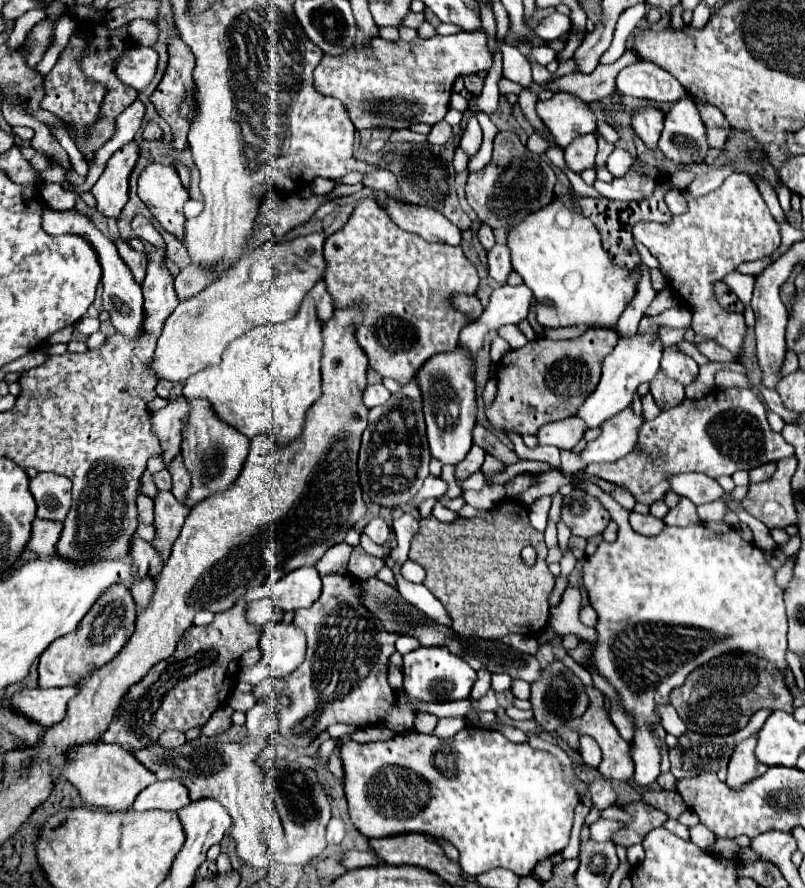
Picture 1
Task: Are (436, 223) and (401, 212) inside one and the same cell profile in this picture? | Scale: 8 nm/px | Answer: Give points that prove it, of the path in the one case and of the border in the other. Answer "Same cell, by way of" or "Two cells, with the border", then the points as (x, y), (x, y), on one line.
Same cell, by way of (419, 215)

